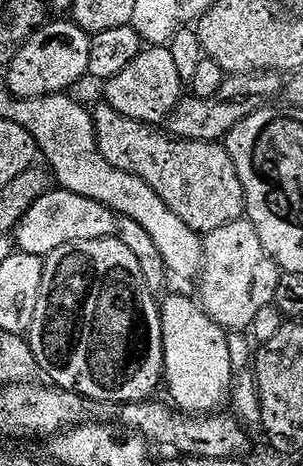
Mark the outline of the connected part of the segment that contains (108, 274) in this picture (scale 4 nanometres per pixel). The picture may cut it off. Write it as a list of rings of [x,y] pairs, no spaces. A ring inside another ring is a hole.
[[[118,235],[104,239],[84,239],[80,243],[64,243],[64,247],[56,247],[47,255],[42,263],[42,282],[40,283],[40,299],[36,299],[36,315],[32,319],[32,327],[28,334],[30,349],[34,352],[34,364],[39,370],[46,372],[45,380],[49,384],[78,393],[93,401],[101,401],[112,405],[127,405],[133,401],[148,401],[164,381],[162,371],[162,319],[159,306],[147,290],[142,280],[141,265],[136,256],[125,247]]]

